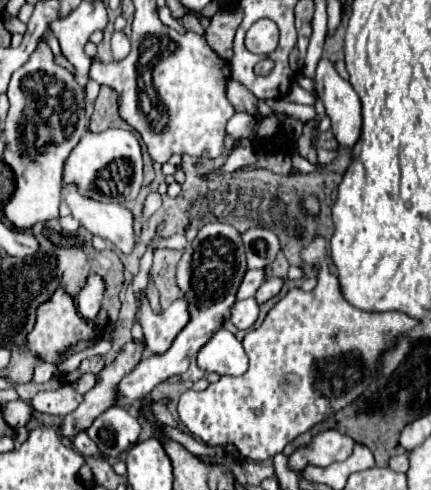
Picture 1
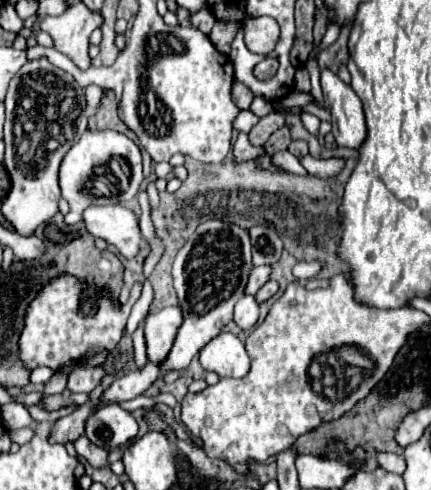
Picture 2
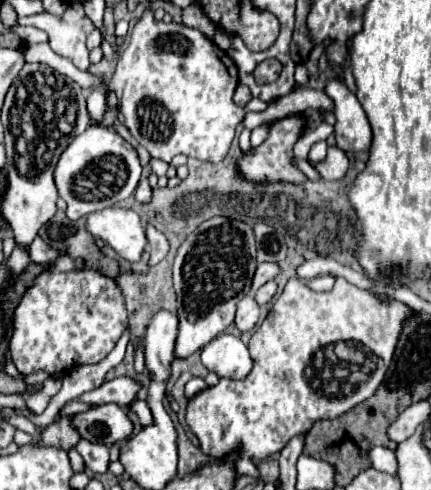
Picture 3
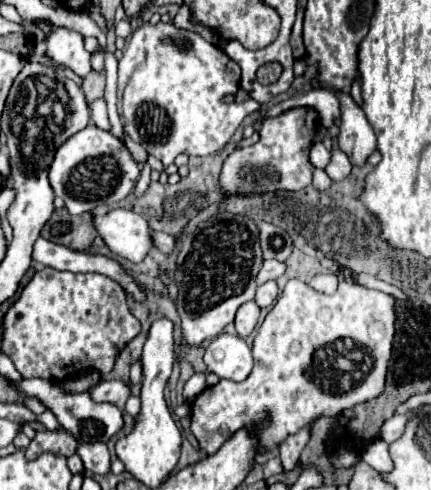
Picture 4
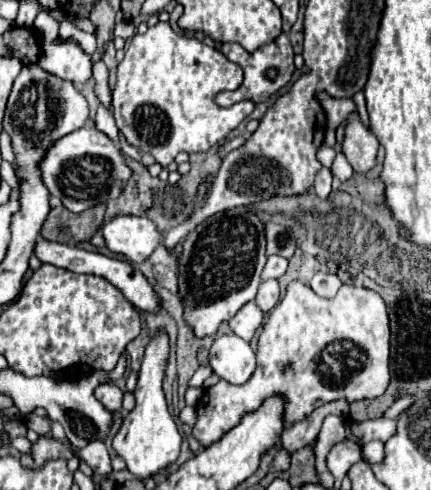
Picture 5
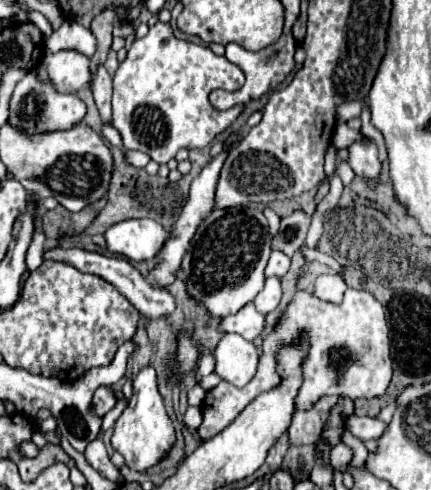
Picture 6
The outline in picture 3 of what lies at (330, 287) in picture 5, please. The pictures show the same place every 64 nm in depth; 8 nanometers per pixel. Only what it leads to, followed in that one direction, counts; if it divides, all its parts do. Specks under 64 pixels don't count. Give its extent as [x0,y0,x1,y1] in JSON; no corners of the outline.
[306,276,334,292]

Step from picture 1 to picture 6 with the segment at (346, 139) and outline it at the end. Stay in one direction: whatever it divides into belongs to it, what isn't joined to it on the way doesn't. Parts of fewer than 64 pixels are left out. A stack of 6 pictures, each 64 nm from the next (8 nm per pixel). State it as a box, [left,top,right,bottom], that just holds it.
[348,136,380,182]

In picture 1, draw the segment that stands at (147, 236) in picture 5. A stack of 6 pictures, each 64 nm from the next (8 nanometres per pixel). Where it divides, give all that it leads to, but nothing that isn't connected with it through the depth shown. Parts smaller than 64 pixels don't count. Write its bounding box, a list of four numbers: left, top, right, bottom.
[62,184,136,254]

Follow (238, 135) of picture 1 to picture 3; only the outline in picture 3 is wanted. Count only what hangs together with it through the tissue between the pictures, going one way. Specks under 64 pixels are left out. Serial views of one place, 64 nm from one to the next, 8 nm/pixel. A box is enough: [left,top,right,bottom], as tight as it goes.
[242,88,332,130]

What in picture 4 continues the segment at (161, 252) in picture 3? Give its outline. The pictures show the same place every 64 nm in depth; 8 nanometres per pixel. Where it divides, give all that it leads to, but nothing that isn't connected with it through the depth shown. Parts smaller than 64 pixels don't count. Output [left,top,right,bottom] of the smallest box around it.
[152,232,174,254]

